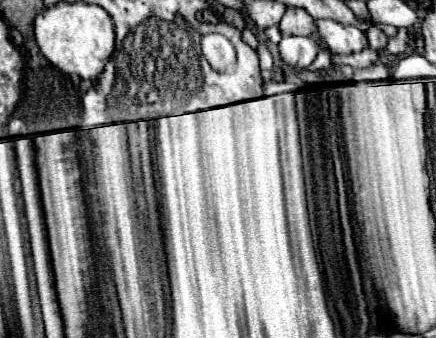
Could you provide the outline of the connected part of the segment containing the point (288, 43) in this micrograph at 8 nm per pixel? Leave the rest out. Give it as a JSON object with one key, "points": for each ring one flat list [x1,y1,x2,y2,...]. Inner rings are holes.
{"points":[[284,35,280,41,280,55,290,67,304,69,316,59,318,43,312,37]]}

